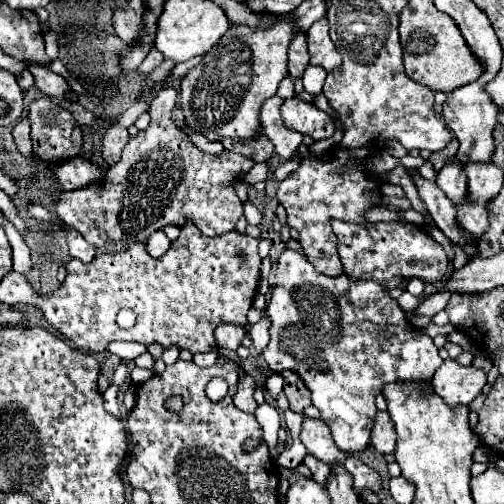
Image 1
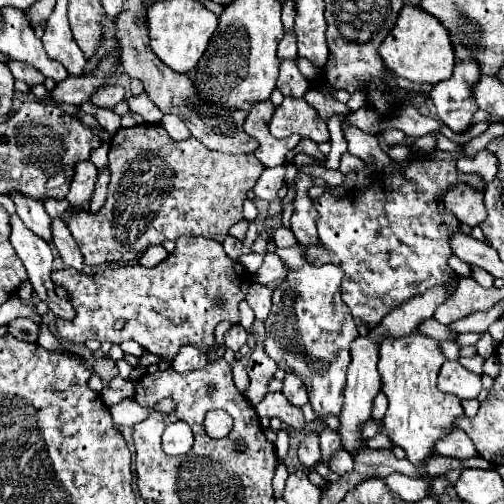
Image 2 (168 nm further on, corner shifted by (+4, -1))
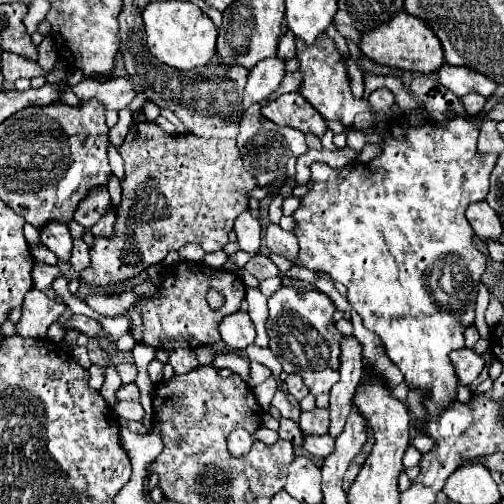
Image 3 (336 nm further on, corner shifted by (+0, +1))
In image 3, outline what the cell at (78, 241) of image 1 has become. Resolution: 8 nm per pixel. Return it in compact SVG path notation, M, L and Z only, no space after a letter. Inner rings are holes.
M75 239L73 241L69 263L73 265L75 271L83 271L89 265L89 245L83 239Z

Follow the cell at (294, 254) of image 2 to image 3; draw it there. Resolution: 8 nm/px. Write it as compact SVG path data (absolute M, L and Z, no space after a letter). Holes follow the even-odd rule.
M283 285L269 297L269 349L279 357L285 373L297 371L303 377L315 397L329 393L339 381L339 339L343 339L343 333L335 327L335 311L337 307L333 299L317 289L301 291L297 287Z

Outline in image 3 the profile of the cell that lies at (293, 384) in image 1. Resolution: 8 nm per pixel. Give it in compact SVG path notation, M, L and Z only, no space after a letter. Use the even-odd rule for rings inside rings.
M289 375L289 377L285 379L285 385L287 385L289 393L295 397L295 401L301 401L301 399L309 393L309 389L307 389L307 385L303 383L303 377L301 377L301 375Z

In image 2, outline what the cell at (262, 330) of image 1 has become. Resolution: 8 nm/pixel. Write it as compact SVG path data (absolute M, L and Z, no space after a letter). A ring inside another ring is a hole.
M251 285L251 289L247 291L245 301L251 305L251 309L255 311L255 317L265 321L267 313L271 311L271 295L273 289L269 285Z

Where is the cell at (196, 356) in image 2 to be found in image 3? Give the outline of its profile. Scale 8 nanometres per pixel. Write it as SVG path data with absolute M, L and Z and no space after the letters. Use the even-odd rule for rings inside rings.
M173 349L169 353L169 363L173 365L173 369L175 369L177 375L189 373L189 371L193 371L199 365L197 355L195 355L193 349Z

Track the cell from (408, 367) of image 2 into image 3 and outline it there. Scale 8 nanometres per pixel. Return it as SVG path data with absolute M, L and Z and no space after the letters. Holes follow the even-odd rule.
M463 117L449 121L449 125L445 129L431 123L431 121L425 121L423 125L409 125L405 119L395 119L389 123L389 131L383 133L385 145L383 145L381 157L377 157L369 163L357 163L353 171L347 167L341 171L335 171L335 169L329 169L325 163L313 163L311 165L311 181L307 185L309 193L303 197L301 207L293 213L293 217L295 217L295 231L293 233L299 239L299 249L301 249L299 257L297 257L297 265L303 265L311 271L327 271L335 281L339 281L347 287L347 299L349 299L351 307L361 315L363 325L369 331L373 331L375 335L379 335L379 339L383 341L383 345L387 349L389 359L401 369L409 389L419 389L423 393L423 407L427 411L427 417L413 423L413 431L421 431L433 415L439 415L445 407L449 407L451 403L457 401L457 377L455 377L455 371L449 363L449 353L453 349L463 347L463 331L475 319L477 283L483 275L487 257L481 251L477 251L471 243L473 231L465 219L465 209L469 207L469 203L475 203L475 201L481 201L487 197L489 175L491 175L495 161L497 161L497 155L479 155L477 153L477 135L479 135L479 129Z

